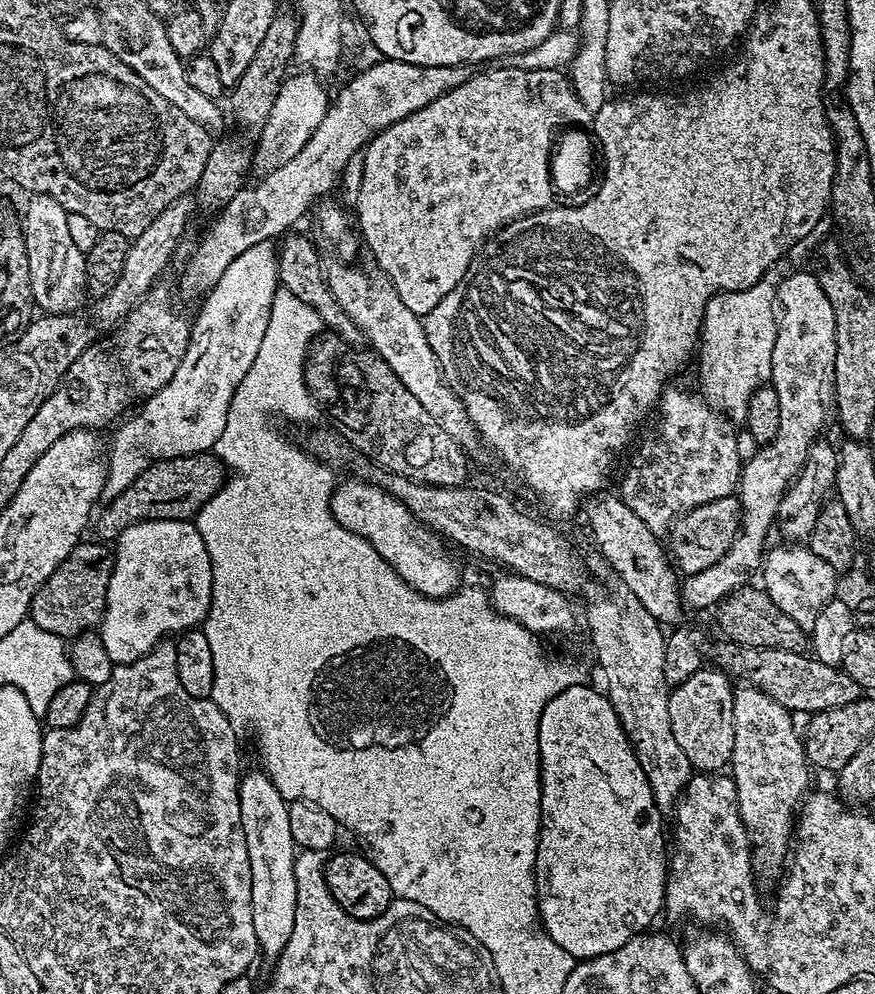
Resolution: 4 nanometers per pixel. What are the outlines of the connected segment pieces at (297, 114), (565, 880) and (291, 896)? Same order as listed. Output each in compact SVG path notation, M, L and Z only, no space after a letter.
M300 70L297 76L289 75L280 85L278 94L274 98L274 106L270 106L270 114L266 122L259 128L260 141L256 144L256 152L251 153L251 171L256 174L273 172L278 166L286 166L298 150L310 142L310 134L318 130L318 122L322 122L324 115L328 113L330 92L320 85L321 77L311 70Z
M583 682L570 685L562 690L542 710L542 718L538 726L538 744L540 746L540 834L536 841L536 903L540 909L540 923L544 931L562 950L575 956L577 961L589 960L602 954L610 954L630 938L639 936L641 932L651 929L656 915L665 907L664 891L668 885L669 857L664 856L664 824L662 813L654 802L654 794L650 790L650 782L646 782L646 774L642 774L642 766L636 757L636 751L628 740L626 730L609 702L607 695L596 688L587 688Z
M262 770L256 772L245 771L240 778L240 805L242 806L242 830L246 834L246 850L250 854L250 882L252 883L252 909L254 910L254 934L258 938L258 946L261 953L266 957L275 958L282 954L282 950L286 946L286 942L290 942L290 934L294 930L294 910L296 909L296 883L294 882L294 862L298 855L298 849L294 838L290 834L290 814L288 813L289 801L274 786L274 782L270 782L270 778Z

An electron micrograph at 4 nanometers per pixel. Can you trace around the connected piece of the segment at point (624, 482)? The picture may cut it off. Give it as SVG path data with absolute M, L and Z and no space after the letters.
M665 387L660 394L660 402L658 405L658 413L660 417L656 420L656 437L653 438L652 444L640 444L636 448L636 453L632 456L632 461L628 464L628 473L620 480L620 488L618 494L626 502L626 506L630 506L630 510L634 510L634 514L638 514L638 518L642 518L642 522L646 522L646 526L650 526L650 530L657 534L663 533L665 529L671 525L672 521L682 512L688 512L691 508L697 508L703 504L714 502L723 496L733 495L734 489L740 482L740 469L742 467L742 455L740 456L740 448L736 445L736 436L728 429L729 421L716 409L707 403L704 397L695 391L683 392L680 388Z

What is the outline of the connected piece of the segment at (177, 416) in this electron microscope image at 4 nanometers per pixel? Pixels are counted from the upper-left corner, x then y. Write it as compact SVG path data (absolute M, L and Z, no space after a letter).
M265 242L250 246L230 266L226 266L226 274L218 278L218 282L203 297L204 305L200 308L196 320L191 321L192 337L188 340L188 349L174 370L174 378L162 386L152 396L143 401L144 409L140 416L132 416L112 436L112 445L106 448L108 466L108 483L104 485L104 496L111 498L120 496L142 470L146 470L157 460L173 460L179 456L197 456L200 452L211 453L222 439L222 430L226 430L226 414L230 414L230 402L234 398L234 390L246 378L246 370L254 366L254 357L258 354L258 346L262 346L262 334L266 334L266 322L270 320L270 306L278 287L278 252L271 243Z

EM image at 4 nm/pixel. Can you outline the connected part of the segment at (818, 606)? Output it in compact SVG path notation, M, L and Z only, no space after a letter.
M792 542L784 547L788 548L776 548L772 553L769 551L763 557L764 582L762 582L762 588L768 592L774 604L787 617L794 618L798 626L805 630L811 630L814 621L818 619L818 613L822 611L822 606L826 606L826 602L830 602L837 595L838 573L830 566L830 562L818 558L818 554L811 552L807 546Z

